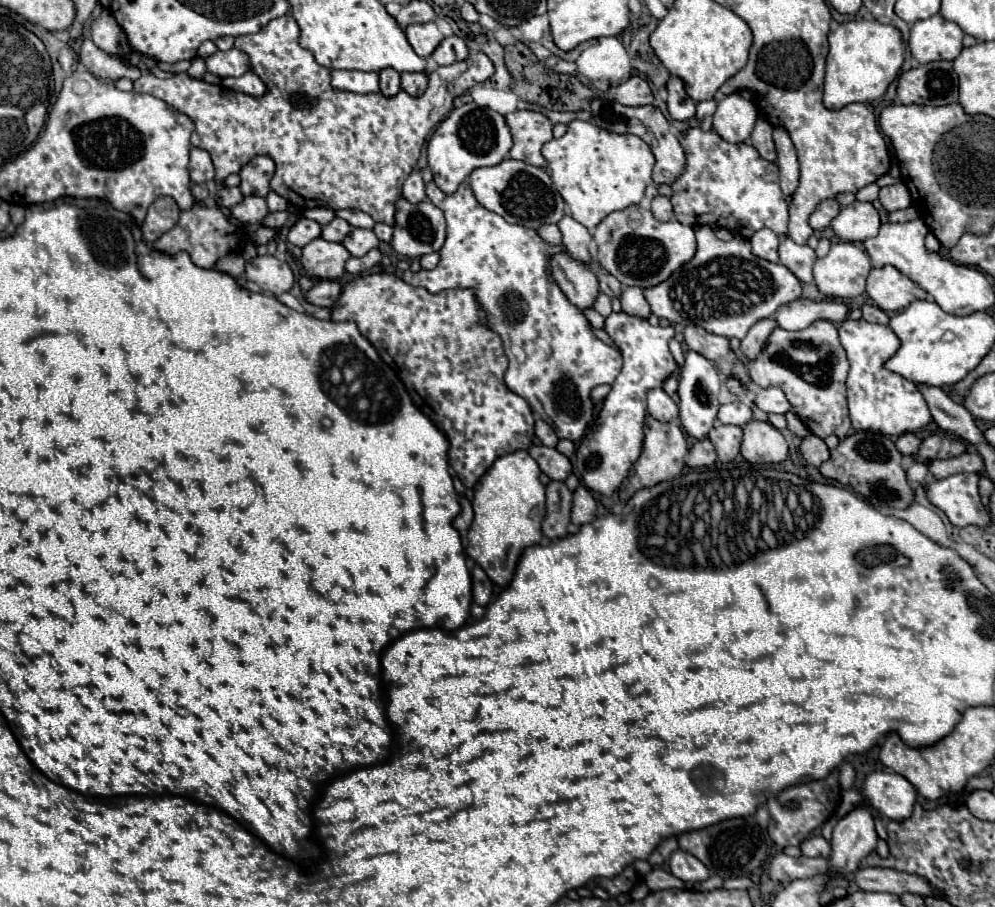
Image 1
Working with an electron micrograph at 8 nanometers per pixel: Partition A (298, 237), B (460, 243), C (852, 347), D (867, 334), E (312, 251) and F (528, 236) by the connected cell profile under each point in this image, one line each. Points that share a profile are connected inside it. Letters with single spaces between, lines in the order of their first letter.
A
B F
C D
E

